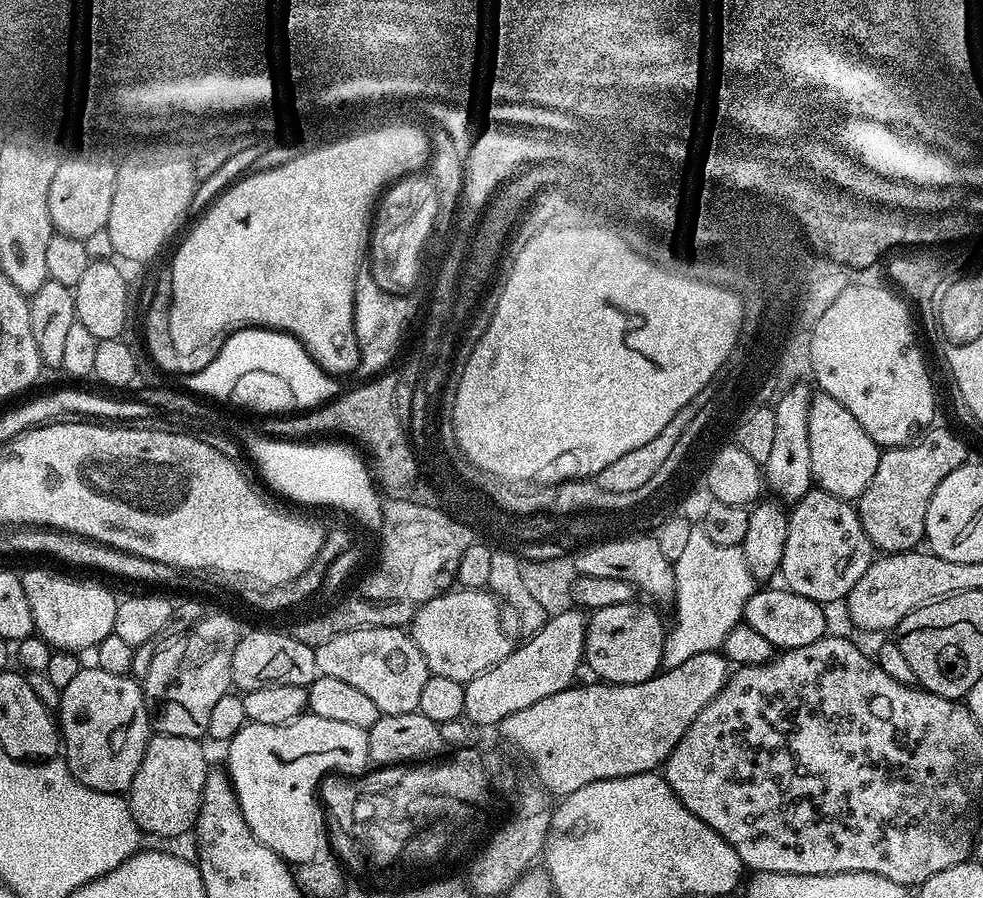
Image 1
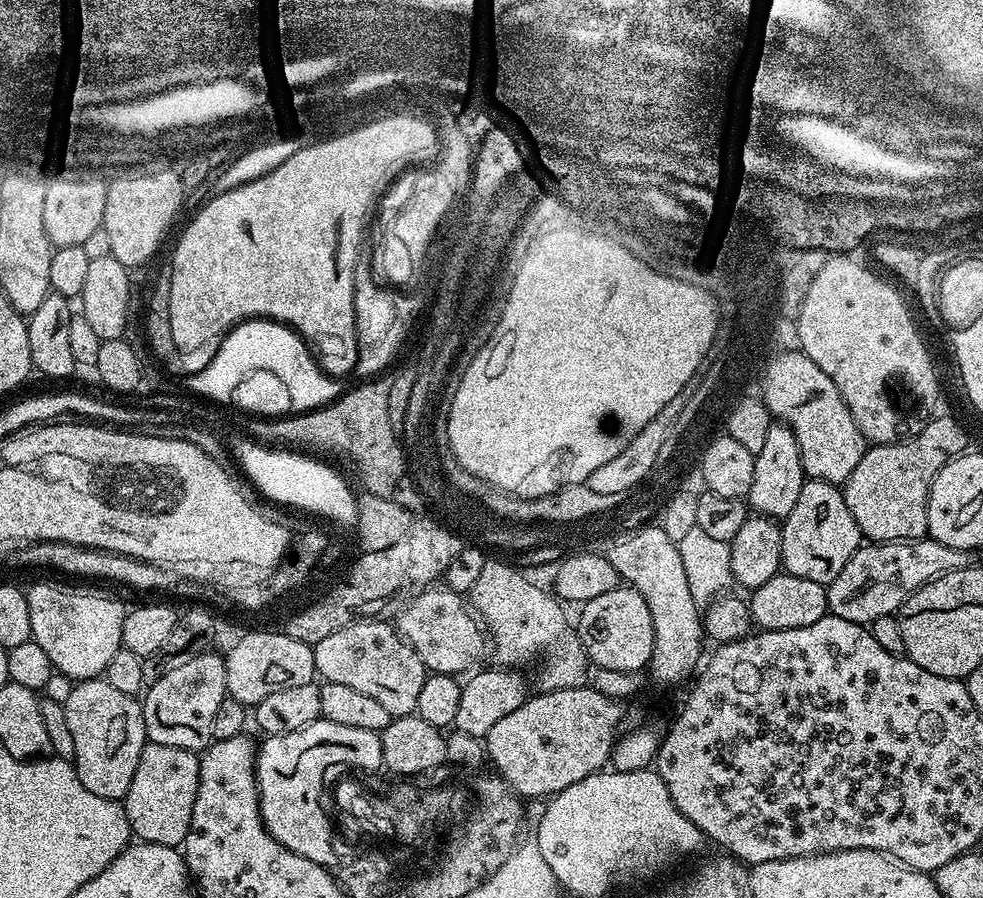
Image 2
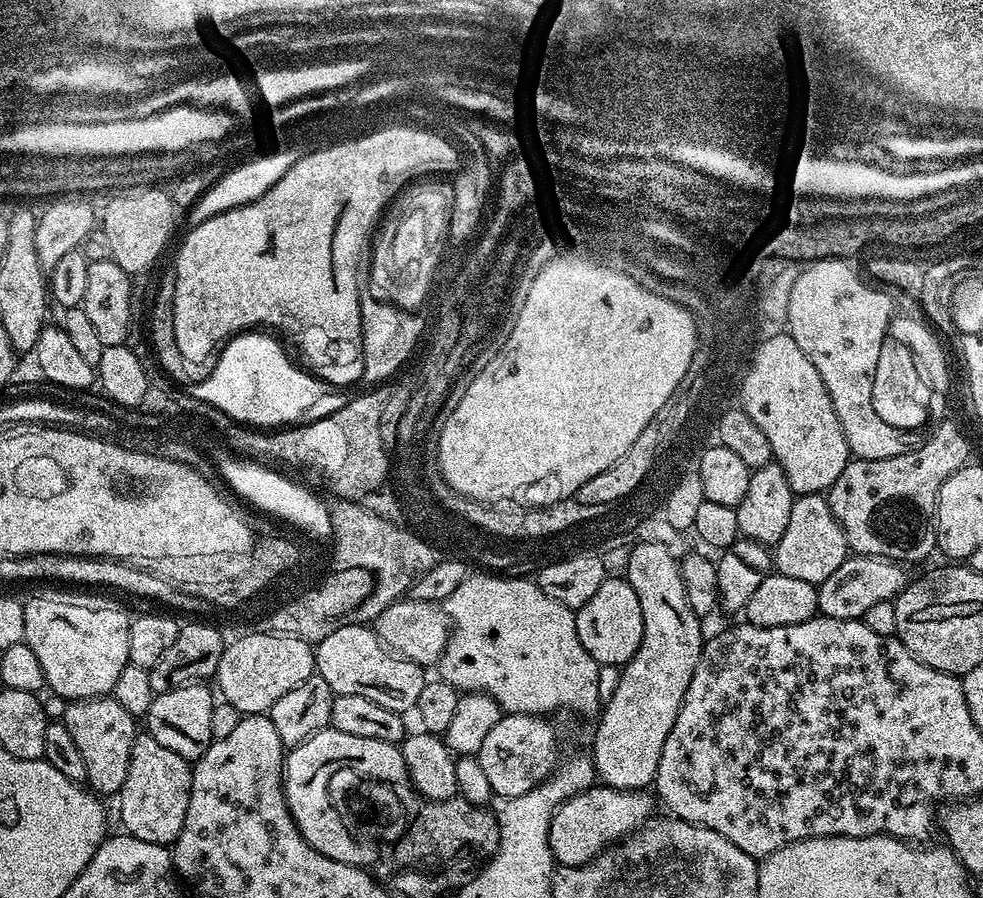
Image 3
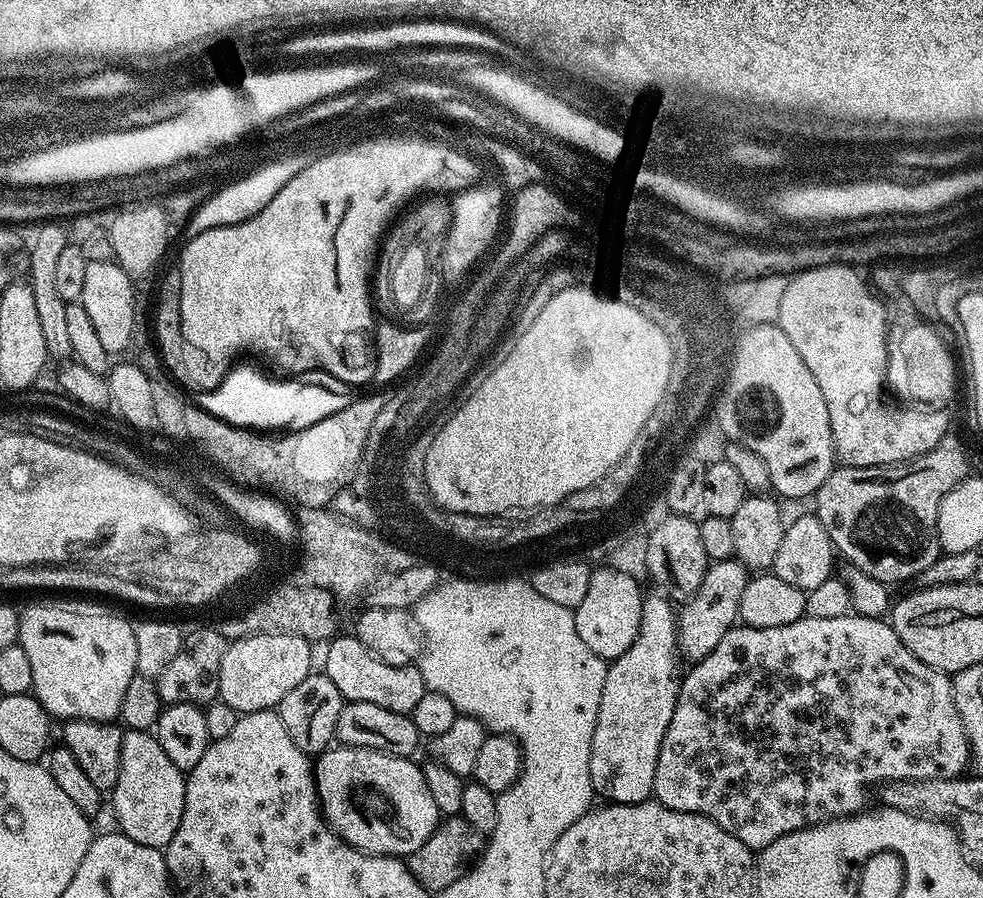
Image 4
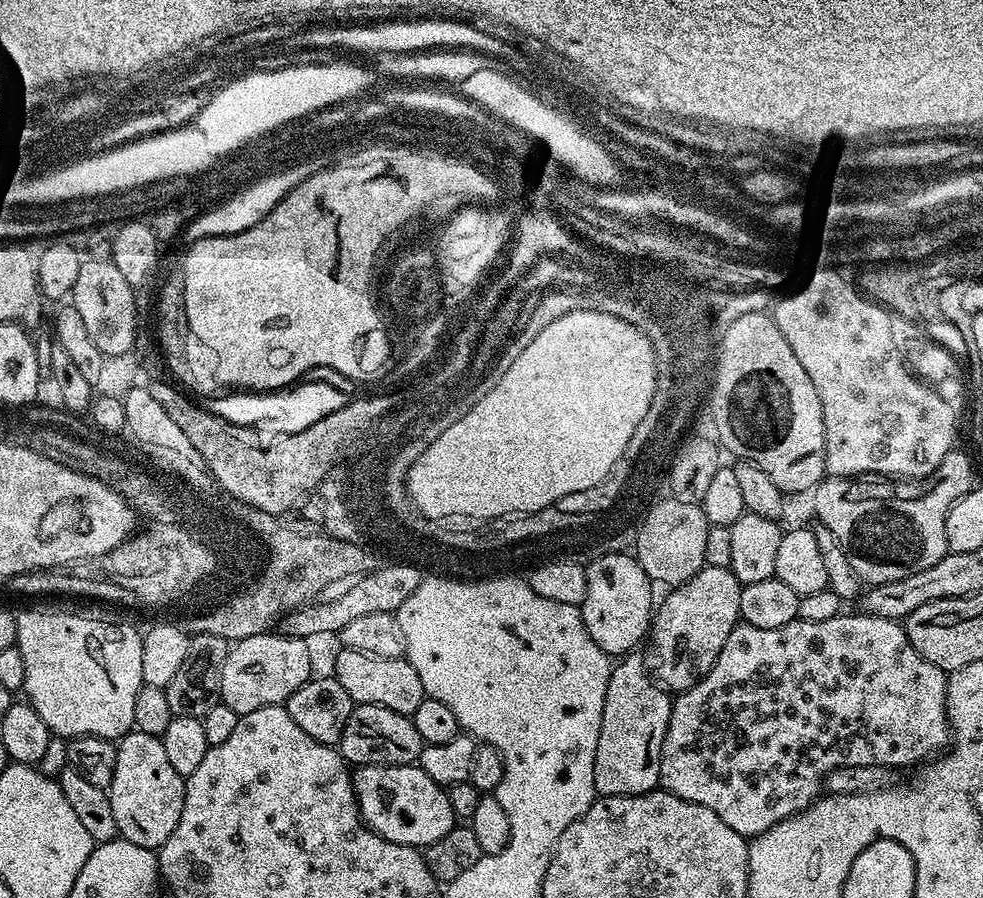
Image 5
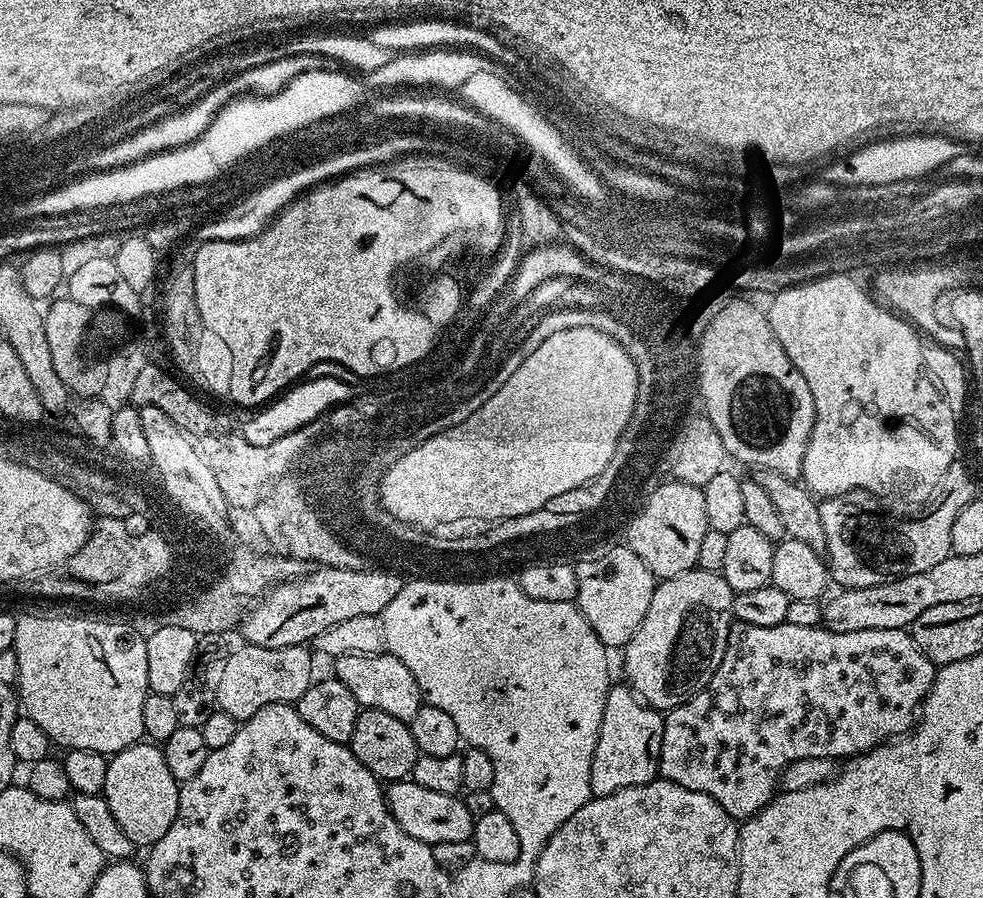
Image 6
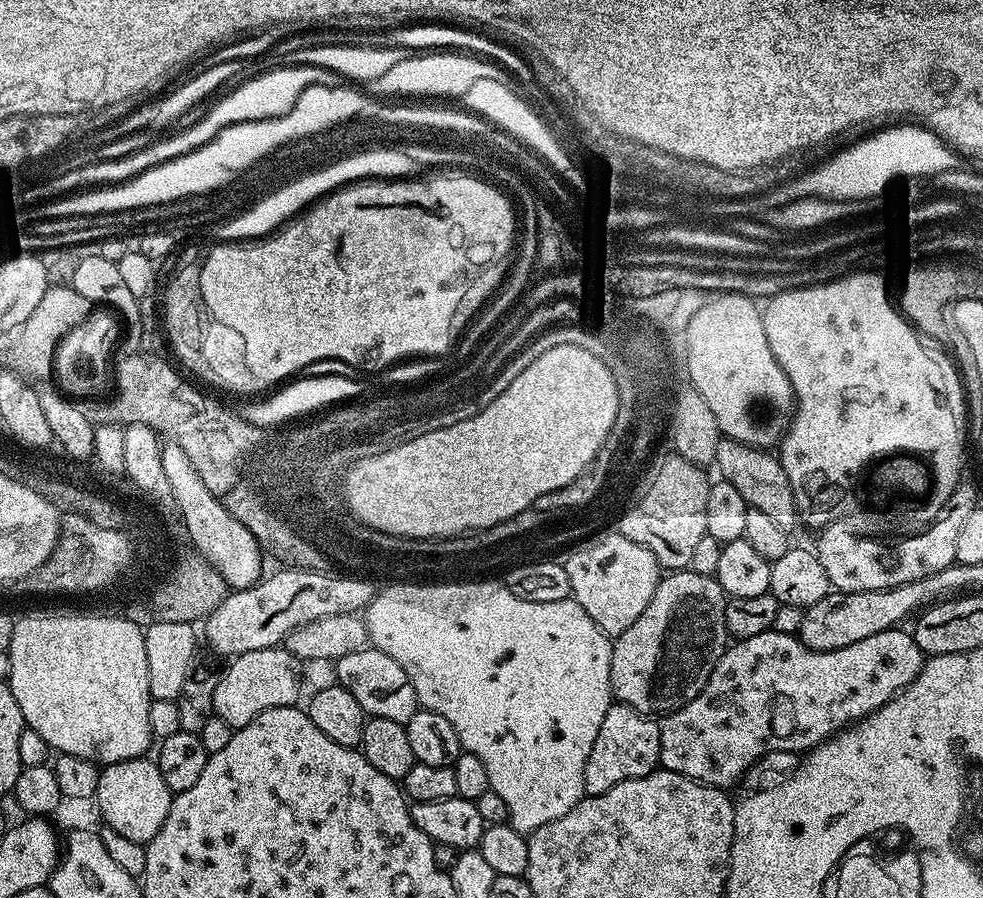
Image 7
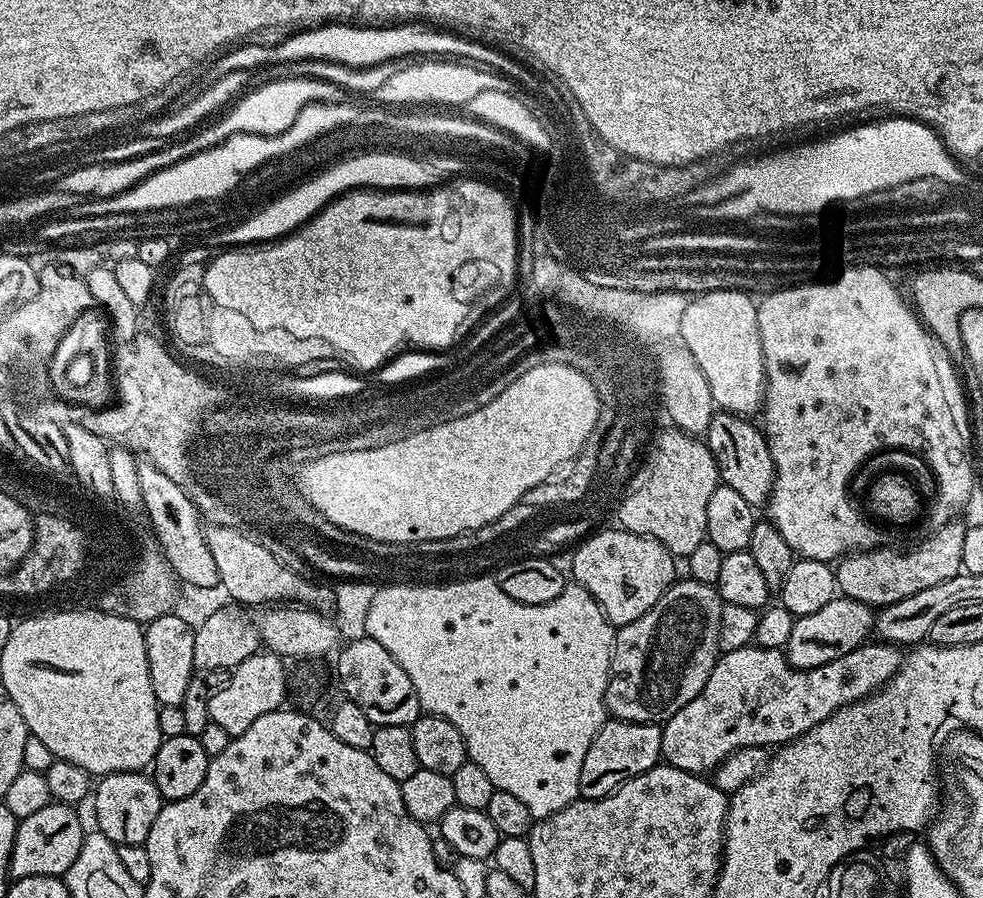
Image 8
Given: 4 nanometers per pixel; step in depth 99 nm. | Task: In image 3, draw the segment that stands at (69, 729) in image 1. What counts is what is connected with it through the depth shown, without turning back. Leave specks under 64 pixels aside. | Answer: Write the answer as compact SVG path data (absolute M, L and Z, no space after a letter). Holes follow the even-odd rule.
M109 694L95 696L89 700L71 701L64 709L62 722L66 726L70 738L74 738L74 746L78 746L78 750L82 753L82 762L86 762L87 787L101 797L115 797L122 790L122 782L126 782L126 770L130 770L130 750L134 750L134 742L138 735L137 717L132 716L130 710L126 710Z

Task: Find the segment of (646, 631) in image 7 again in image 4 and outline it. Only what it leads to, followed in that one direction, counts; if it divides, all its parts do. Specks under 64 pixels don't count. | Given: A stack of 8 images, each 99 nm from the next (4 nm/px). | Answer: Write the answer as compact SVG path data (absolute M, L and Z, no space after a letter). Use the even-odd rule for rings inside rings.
M735 558L709 563L702 586L698 586L698 590L685 599L688 601L684 605L679 605L674 621L676 647L681 657L684 655L688 662L706 658L706 654L710 654L710 650L714 650L714 646L726 638L726 634L737 623L742 592L746 590L749 579L749 569Z

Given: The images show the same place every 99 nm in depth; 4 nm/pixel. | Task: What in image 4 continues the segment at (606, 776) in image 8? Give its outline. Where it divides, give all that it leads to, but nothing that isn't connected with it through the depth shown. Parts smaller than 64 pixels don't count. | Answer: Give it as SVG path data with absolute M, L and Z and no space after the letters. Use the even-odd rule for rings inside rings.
M645 595L644 613L638 630L638 638L634 638L634 646L630 646L630 650L626 650L626 654L622 654L617 660L608 664L606 682L602 682L602 702L598 702L598 722L594 726L594 742L590 746L590 782L592 783L592 790L597 797L604 796L600 798L605 801L614 804L637 804L653 795L652 787L654 786L654 770L658 766L658 750L662 746L662 738L670 726L670 718L674 718L674 706L678 702L678 694L680 693L680 680L678 675L676 676L677 657L674 655L677 651L676 630L674 627L677 615L678 612L674 604L672 608L671 602L666 597Z

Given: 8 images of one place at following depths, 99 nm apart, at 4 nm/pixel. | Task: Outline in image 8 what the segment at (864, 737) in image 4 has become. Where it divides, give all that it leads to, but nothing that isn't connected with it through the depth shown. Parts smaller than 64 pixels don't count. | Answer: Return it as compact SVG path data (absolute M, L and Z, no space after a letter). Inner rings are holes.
M865 642L859 648L850 650L850 654L842 654L842 658L834 658L834 662L826 662L826 666L814 666L810 670L796 668L778 648L749 646L723 653L717 659L714 670L710 670L710 678L706 678L706 686L702 686L700 693L690 698L690 702L686 702L686 706L682 706L678 714L664 721L660 730L660 755L663 763L671 764L678 770L708 774L743 747L762 747L768 750L772 748L771 744L791 744L793 740L833 716L839 708L863 700L871 692L879 692L900 669L900 652L901 649L895 644Z

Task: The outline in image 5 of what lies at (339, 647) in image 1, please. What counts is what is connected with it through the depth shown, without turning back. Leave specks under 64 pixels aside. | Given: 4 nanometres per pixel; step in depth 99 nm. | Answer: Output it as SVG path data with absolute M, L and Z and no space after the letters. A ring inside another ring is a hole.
M341 647L334 662L333 677L350 694L353 705L373 704L386 706L403 716L411 716L414 710L426 699L422 678L418 678L418 670L408 664L407 659L387 660L362 654L358 650Z

